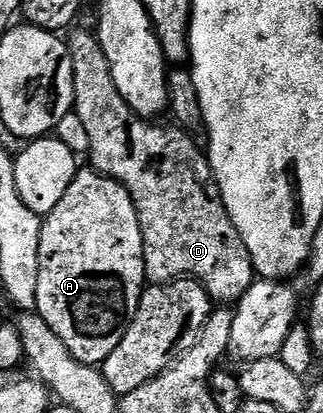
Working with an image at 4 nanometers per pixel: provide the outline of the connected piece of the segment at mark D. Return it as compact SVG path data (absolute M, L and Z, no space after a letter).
M75 28L69 34L68 44L70 47L70 58L72 59L72 83L74 84L74 108L73 113L80 115L84 128L88 131L88 158L97 172L103 173L105 177L112 178L113 181L119 181L128 191L128 195L132 199L132 203L138 212L140 221L140 235L144 241L144 267L146 268L147 282L155 285L165 285L168 281L176 281L179 279L193 279L199 281L208 291L211 302L217 303L222 307L233 306L248 291L248 287L252 287L256 280L254 264L248 255L248 247L244 247L244 243L240 239L240 231L236 231L236 227L232 223L232 219L228 215L228 211L224 207L221 197L218 195L217 188L214 184L214 176L210 170L210 158L205 152L193 141L191 134L181 127L173 127L174 129L165 129L164 126L158 125L162 123L151 123L149 120L135 117L134 112L128 107L128 103L124 103L124 99L120 95L120 91L116 91L116 83L112 83L112 75L108 63L104 59L104 51L100 47L97 36L93 32L90 33L86 29Z

